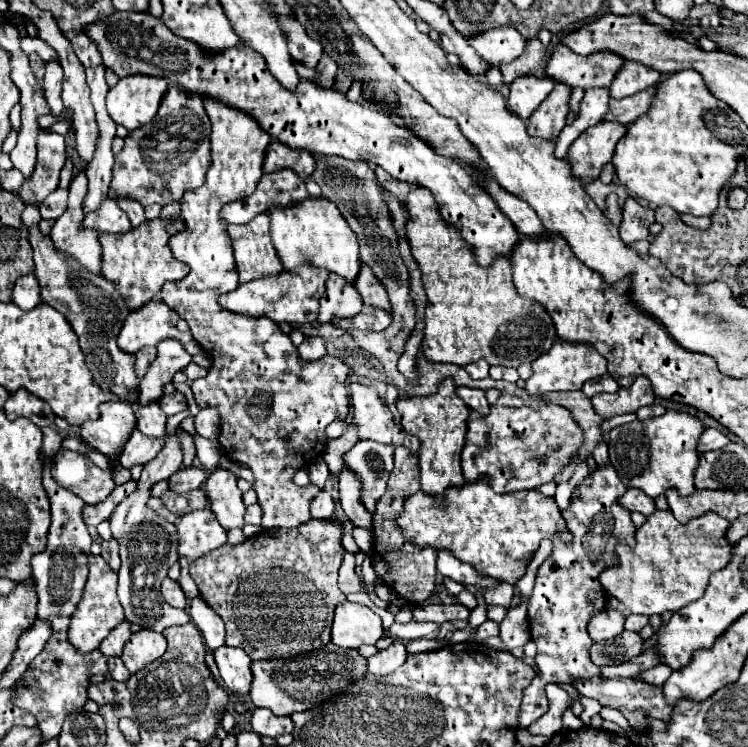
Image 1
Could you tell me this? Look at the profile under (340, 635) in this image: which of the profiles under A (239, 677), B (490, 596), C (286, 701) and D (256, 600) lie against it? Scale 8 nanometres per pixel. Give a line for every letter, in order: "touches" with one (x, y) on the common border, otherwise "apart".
A: apart
B: apart
C: touches (343, 647)
D: touches (332, 619)

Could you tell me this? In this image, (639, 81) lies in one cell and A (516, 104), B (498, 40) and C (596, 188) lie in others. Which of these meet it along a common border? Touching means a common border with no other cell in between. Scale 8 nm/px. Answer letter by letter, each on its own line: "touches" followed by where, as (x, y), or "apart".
A: apart
B: apart
C: apart

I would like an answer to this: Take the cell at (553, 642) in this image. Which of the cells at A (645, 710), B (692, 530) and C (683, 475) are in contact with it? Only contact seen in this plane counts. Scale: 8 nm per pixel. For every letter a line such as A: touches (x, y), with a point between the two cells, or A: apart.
A: touches (585, 677)
B: touches (617, 558)
C: touches (619, 476)

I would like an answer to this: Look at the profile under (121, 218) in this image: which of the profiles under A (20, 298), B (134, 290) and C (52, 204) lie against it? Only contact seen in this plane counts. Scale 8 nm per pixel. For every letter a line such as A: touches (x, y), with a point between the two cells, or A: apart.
A: apart
B: touches (116, 233)
C: apart

